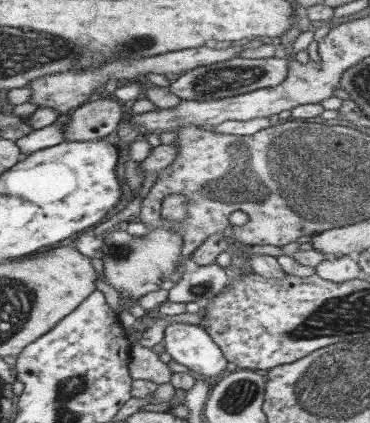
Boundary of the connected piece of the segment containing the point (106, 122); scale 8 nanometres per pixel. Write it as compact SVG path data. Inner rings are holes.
M114 96L109 99L94 97L81 107L70 111L70 119L64 127L68 142L100 140L117 131L123 119L122 103Z

